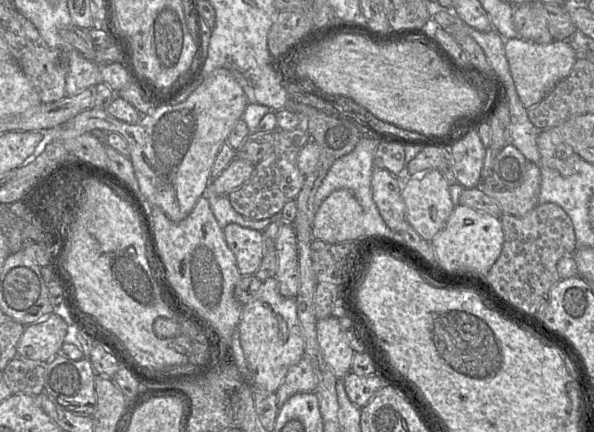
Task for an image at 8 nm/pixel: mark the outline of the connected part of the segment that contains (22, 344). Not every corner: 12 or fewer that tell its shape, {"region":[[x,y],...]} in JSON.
{"region":[[54,313],[25,326],[17,356],[42,363],[61,353],[67,323]]}

